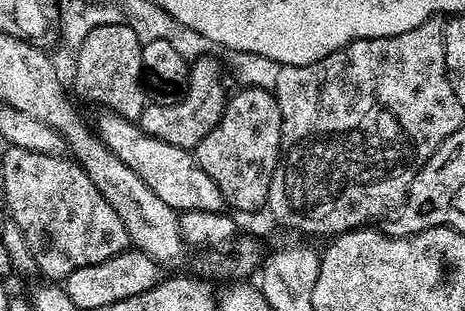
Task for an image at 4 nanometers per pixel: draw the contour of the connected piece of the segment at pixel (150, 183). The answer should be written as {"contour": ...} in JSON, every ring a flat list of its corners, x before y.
{"contour":[[105,112,95,123,95,131,112,152,117,155,167,206,178,213,187,211,220,212,226,207,223,194,215,182,197,165,196,155,190,149,171,146,154,136,147,136,132,120,124,120,113,112]]}

